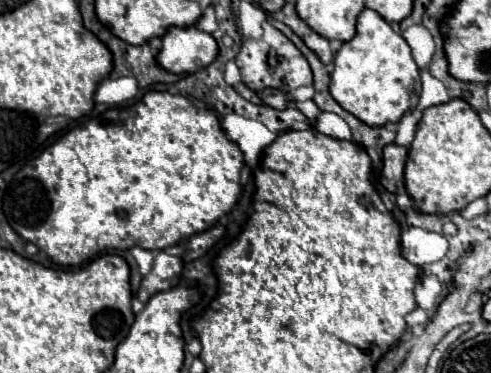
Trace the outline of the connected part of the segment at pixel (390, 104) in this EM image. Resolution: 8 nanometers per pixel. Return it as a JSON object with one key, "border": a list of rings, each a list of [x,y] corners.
{"border":[[[362,10],[356,24],[356,36],[344,42],[334,56],[336,68],[332,72],[332,98],[358,120],[368,126],[384,126],[398,122],[404,112],[416,108],[422,90],[420,72],[412,58],[408,42],[392,30],[392,26],[374,10]]]}

